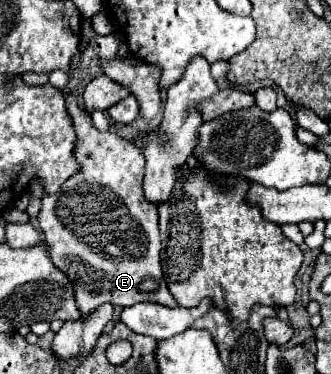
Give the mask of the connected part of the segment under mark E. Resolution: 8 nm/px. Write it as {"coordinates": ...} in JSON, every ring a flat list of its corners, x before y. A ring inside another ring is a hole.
{"coordinates":[[78,93,66,99,66,108,75,118,75,132,79,146,75,150,83,170,71,176,57,194,45,194,39,224,45,234,45,246,49,248,51,262,71,280,75,288,75,304,81,316,93,314,101,304,133,306,139,302,157,302,163,306,179,306,171,296,167,282,161,272,161,236,159,236,159,214,157,208,143,196,143,174,145,158,143,152,129,140,113,132,99,132,91,116,79,108]]}

